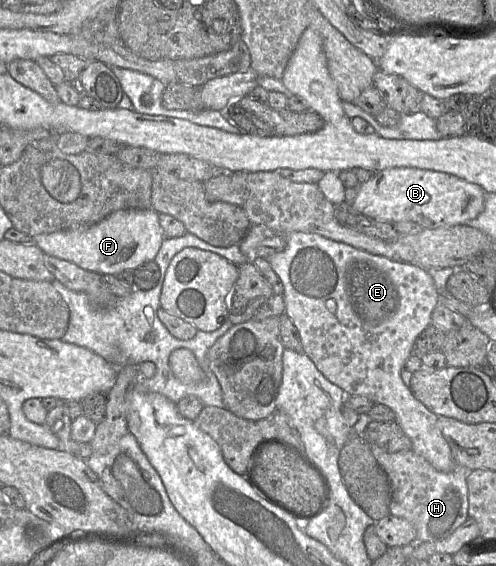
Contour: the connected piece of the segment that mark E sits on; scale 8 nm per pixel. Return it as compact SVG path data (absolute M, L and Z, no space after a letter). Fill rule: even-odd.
M290 232L284 234L286 247L283 251L266 258L274 272L283 284L283 300L285 305L284 314L287 315L298 330L302 353L307 355L316 368L333 384L340 387L346 396L364 396L374 403L388 406L395 413L395 422L410 439L412 450L428 461L436 470L449 473L457 468L451 448L443 437L437 423L438 416L431 412L424 404L417 400L409 386L405 385L401 377L401 371L411 355L411 350L417 336L430 324L432 313L440 303L440 295L429 270L415 264L402 262L385 256L372 254L351 245L338 242L316 233Z

